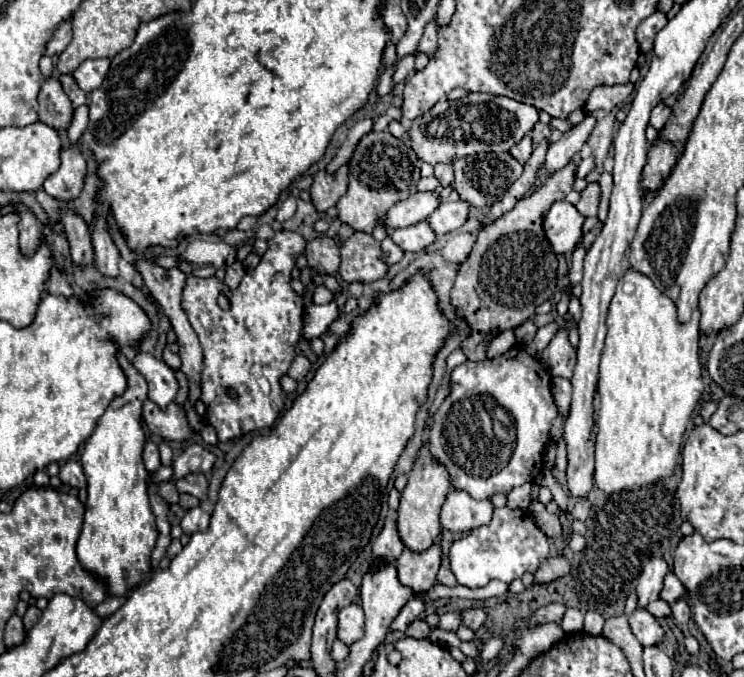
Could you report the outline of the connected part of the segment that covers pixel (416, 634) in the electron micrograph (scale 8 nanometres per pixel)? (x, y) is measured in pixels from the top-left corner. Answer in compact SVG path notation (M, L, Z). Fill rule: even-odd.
M416 619L410 624L405 632L405 636L413 637L416 639L427 638L432 628L426 623L425 620Z

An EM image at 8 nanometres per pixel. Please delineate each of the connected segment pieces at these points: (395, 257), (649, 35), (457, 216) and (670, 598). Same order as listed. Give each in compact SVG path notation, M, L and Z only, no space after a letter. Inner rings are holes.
M386 236L382 242L380 242L380 248L382 248L382 260L386 264L396 264L402 260L404 252L400 250L400 246L396 246L394 242L390 242L390 238Z
M654 12L652 16L648 16L648 18L638 26L638 30L636 30L636 40L638 40L642 52L648 54L648 52L652 50L654 36L656 36L656 32L658 32L660 28L666 26L666 22L668 22L666 14L662 14L662 12Z
M458 200L458 202L442 202L430 216L428 224L434 230L434 234L442 236L448 232L458 230L468 218L468 204Z
M668 572L666 574L666 578L664 578L664 590L662 590L662 600L664 602L670 602L670 604L674 604L676 600L680 600L682 598L682 594L684 594L684 586L682 586L682 582L672 574L672 572Z

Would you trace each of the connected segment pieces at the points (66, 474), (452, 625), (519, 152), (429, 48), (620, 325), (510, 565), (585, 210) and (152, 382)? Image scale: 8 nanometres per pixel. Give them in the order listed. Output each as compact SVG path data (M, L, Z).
M68 460L60 466L60 480L66 486L74 486L74 488L86 488L86 478L82 472L82 466L76 460Z
M454 610L454 612L446 612L440 622L438 622L438 628L442 630L448 630L448 632L456 632L458 626L460 626L460 610Z
M524 136L516 146L512 146L510 154L520 162L520 164L526 164L530 154L532 154L532 138L530 136Z
M432 18L426 28L424 28L424 34L422 34L422 40L418 42L418 50L420 52L426 52L428 56L434 54L436 46L438 46L438 28L436 28L436 18Z
M628 270L616 288L616 294L610 302L610 312L608 312L608 334L606 334L606 344L604 344L604 352L602 352L602 362L600 362L600 380L598 380L598 392L600 392L600 410L598 410L598 436L596 436L596 470L594 470L594 480L600 492L604 492L606 496L618 494L618 492L636 492L642 488L648 488L652 484L656 484L662 478L668 478L674 474L678 456L680 456L680 446L682 446L682 436L686 432L688 420L704 392L704 384L702 384L702 368L700 368L700 360L698 360L698 320L700 314L698 310L694 310L692 320L688 324L678 324L676 322L676 306L674 302L670 302L670 298L666 298L664 294L658 294L658 288L650 282L650 278L646 278L644 274L638 274L636 270Z
M504 506L494 510L490 524L464 532L462 538L454 540L450 548L450 570L454 572L458 584L468 588L480 588L494 578L510 584L524 572L534 572L546 558L546 534L532 522L532 516L524 510L510 510Z
M590 182L582 190L576 208L588 218L588 216L596 216L598 214L598 204L600 204L600 184L598 182Z
M138 352L132 366L146 378L148 382L148 398L160 406L160 410L166 410L170 402L174 402L180 384L176 380L174 370L154 356L146 352Z

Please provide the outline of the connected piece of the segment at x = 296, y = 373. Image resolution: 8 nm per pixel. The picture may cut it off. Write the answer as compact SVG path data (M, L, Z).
M296 356L288 368L288 376L292 376L294 380L302 380L308 368L310 368L310 360L306 356Z

